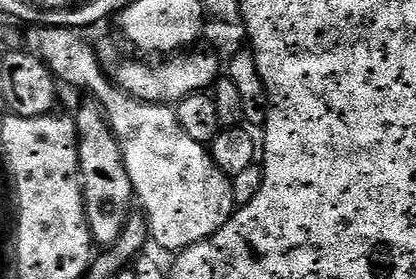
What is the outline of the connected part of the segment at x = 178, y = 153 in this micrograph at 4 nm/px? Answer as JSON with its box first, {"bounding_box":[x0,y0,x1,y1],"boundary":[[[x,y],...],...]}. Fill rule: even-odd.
{"bounding_box":[25,27,235,251],"boundary":[[[31,27],[26,30],[25,45],[34,53],[60,82],[68,81],[75,89],[87,93],[88,98],[103,111],[107,118],[107,126],[113,131],[117,143],[121,147],[121,155],[125,163],[125,171],[129,171],[131,191],[134,200],[141,208],[142,216],[147,219],[147,231],[152,242],[155,241],[163,249],[182,251],[209,239],[235,212],[235,189],[232,178],[224,175],[213,163],[208,146],[197,143],[197,139],[189,139],[185,131],[177,123],[177,115],[171,105],[154,105],[152,101],[139,101],[119,88],[110,76],[103,74],[104,62],[95,53],[90,43],[83,38],[82,32],[66,27]]]}

